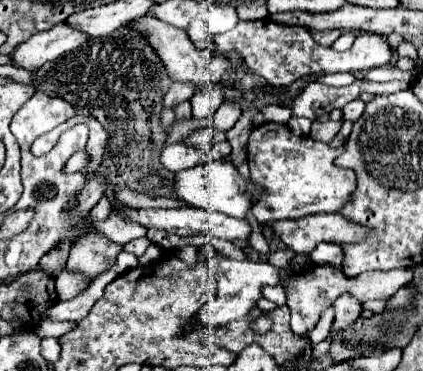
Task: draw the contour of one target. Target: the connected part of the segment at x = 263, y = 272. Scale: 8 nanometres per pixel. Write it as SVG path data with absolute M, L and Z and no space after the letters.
M225 256L211 258L211 266L217 278L217 296L213 302L206 302L197 312L194 324L199 326L229 324L233 320L245 318L257 308L257 302L263 298L263 286L277 286L279 276L277 268L269 262L237 262Z

